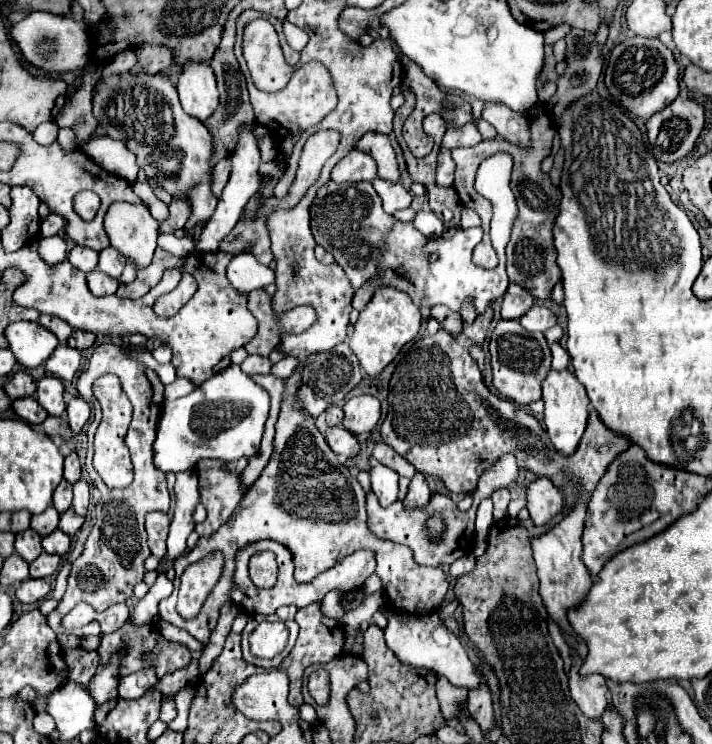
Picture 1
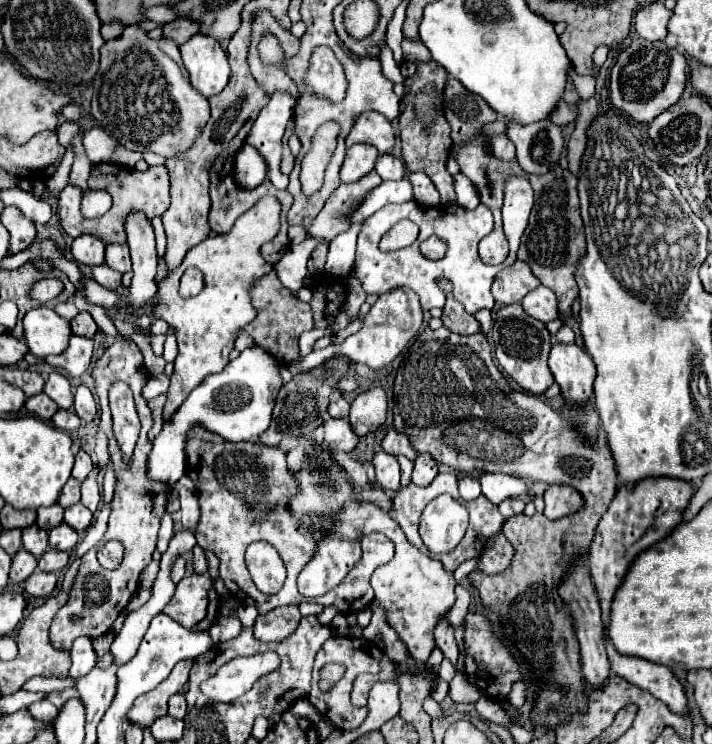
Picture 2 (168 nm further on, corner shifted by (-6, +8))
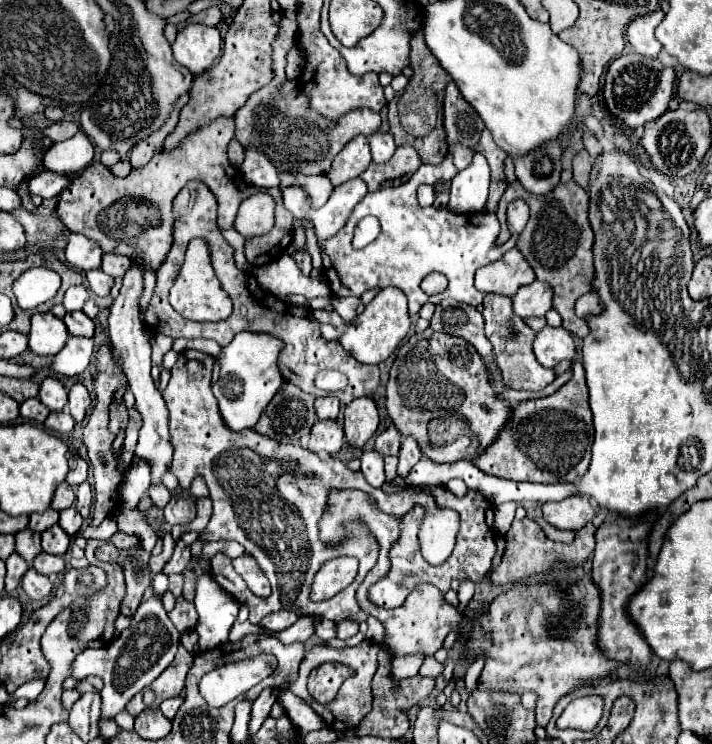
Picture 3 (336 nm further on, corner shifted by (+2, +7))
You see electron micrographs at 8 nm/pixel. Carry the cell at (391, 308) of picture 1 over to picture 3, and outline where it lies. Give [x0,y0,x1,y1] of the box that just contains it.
[339,287,411,365]

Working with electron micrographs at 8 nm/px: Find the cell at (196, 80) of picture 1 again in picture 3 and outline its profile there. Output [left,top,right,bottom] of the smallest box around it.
[173,23,221,77]

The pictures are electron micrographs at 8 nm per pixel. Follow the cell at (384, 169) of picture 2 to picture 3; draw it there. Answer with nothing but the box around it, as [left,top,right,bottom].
[369,133,395,165]

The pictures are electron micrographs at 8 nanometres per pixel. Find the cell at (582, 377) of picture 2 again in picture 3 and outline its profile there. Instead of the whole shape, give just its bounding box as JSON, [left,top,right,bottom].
[533,325,575,369]

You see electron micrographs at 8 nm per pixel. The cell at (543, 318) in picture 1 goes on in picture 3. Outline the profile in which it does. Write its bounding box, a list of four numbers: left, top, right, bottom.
[513,281,553,317]

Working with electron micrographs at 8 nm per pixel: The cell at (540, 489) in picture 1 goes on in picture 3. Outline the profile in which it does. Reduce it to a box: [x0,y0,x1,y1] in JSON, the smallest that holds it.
[541,495,595,531]

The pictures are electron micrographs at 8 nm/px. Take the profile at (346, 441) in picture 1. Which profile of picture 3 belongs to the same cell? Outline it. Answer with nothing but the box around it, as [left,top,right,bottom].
[309,421,345,455]

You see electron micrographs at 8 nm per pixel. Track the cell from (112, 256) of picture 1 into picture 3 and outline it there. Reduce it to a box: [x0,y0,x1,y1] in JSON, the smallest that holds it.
[101,253,131,277]

